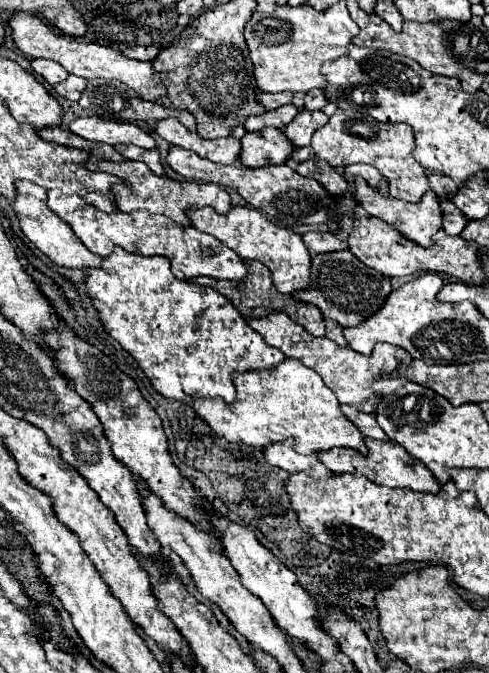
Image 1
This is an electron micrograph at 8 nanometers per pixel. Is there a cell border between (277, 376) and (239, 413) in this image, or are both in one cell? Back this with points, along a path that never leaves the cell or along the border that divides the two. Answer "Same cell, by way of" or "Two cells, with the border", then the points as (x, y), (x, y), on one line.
Same cell, by way of (274, 396)

